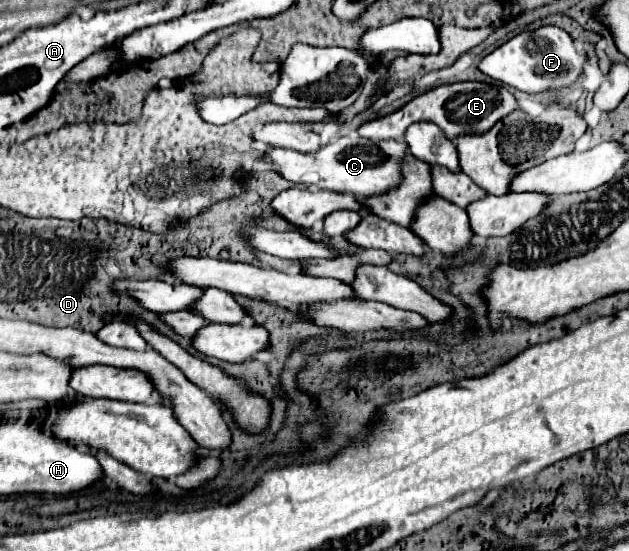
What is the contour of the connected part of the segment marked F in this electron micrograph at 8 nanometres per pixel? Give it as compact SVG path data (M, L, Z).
M542 26L538 30L522 32L522 34L514 36L512 40L508 40L506 44L502 44L494 52L490 52L478 64L478 68L484 74L488 74L512 88L518 88L528 94L538 94L538 92L546 92L546 90L560 90L560 88L572 86L582 76L586 62L588 62L588 56L580 54L576 50L574 40L570 38L570 34L566 30L562 30L558 26Z

